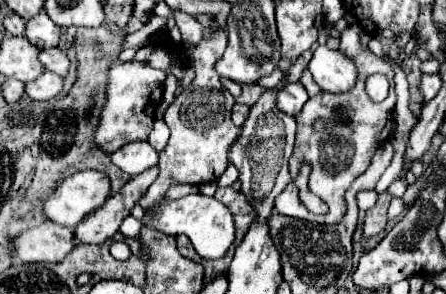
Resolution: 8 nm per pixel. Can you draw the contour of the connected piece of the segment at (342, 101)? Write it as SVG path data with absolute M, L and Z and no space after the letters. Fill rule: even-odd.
M356 23L348 25L340 33L340 47L338 47L340 51L344 51L344 55L352 57L352 61L356 63L356 71L358 71L356 85L348 93L322 93L320 91L316 97L310 97L310 101L306 101L304 109L296 115L298 131L296 131L294 153L290 157L290 177L296 179L300 173L302 161L308 161L308 165L312 167L308 187L312 193L316 193L328 205L330 211L328 211L328 215L322 215L322 217L308 213L308 209L298 199L298 187L294 183L290 183L284 189L284 193L280 193L280 197L276 199L276 211L280 215L296 217L296 219L312 221L312 223L324 223L324 225L334 225L336 221L340 221L344 215L344 209L346 209L346 205L344 205L346 189L358 175L362 175L368 169L376 149L380 147L380 143L384 143L384 139L390 137L390 131L394 129L394 121L390 119L390 111L394 111L394 105L396 105L394 71L388 63L384 63L380 57L376 57L368 47L364 47L360 43L360 31L362 31L360 25L356 25ZM374 73L384 73L390 81L390 95L382 103L374 103L364 91L366 79ZM336 109L340 109L338 117L334 117ZM320 119L330 119L332 127L328 127L324 131L316 131L314 123Z

